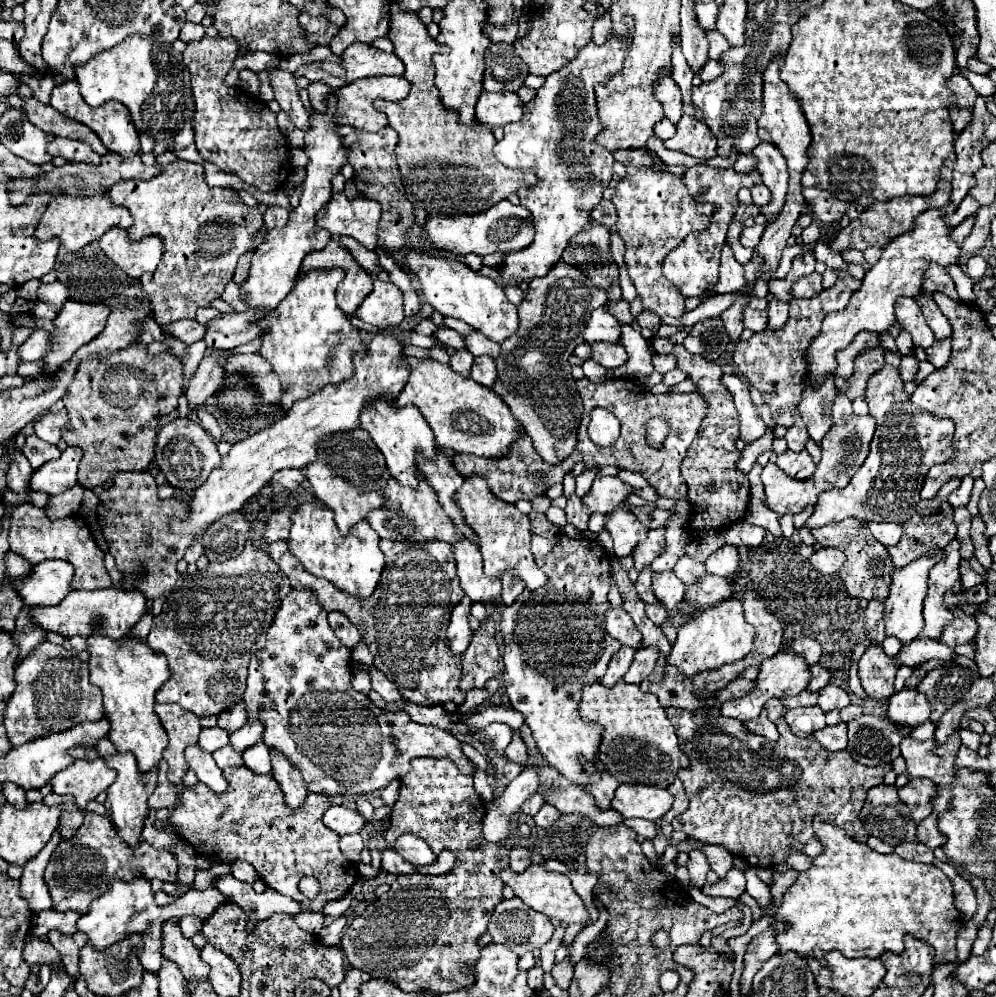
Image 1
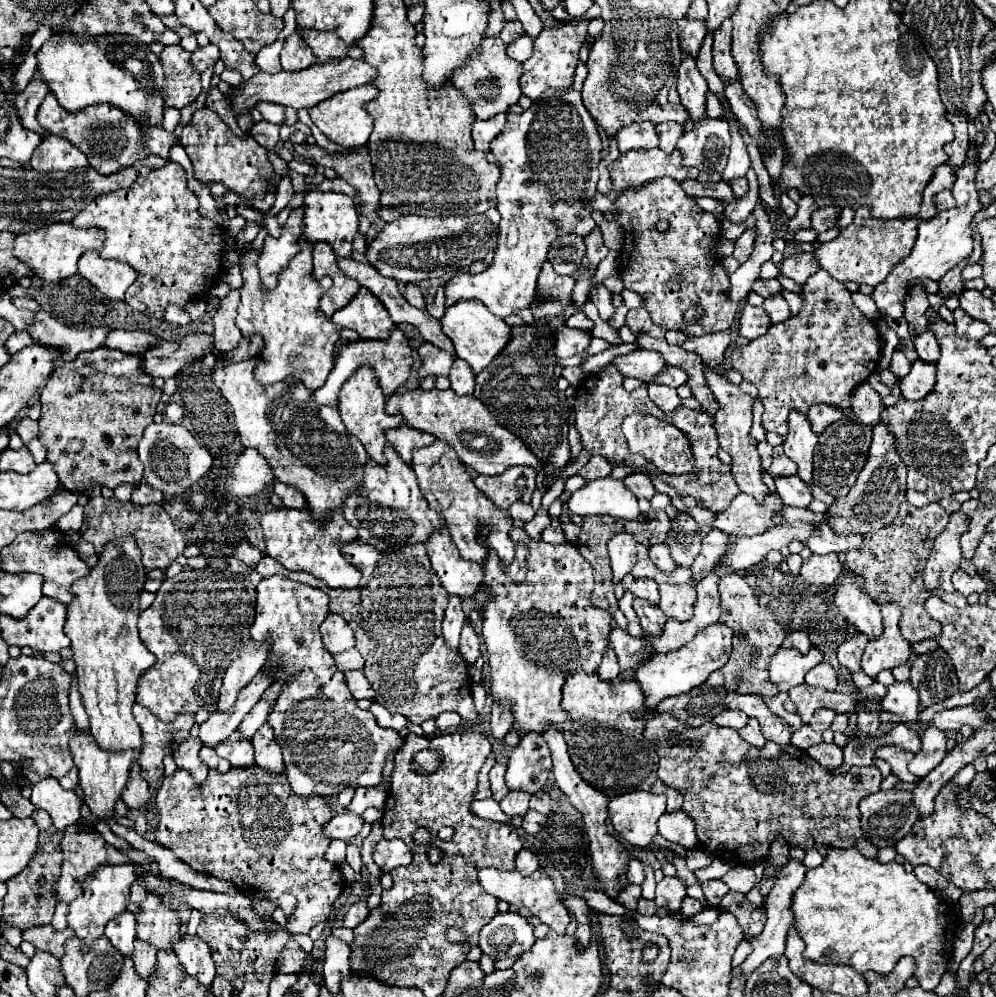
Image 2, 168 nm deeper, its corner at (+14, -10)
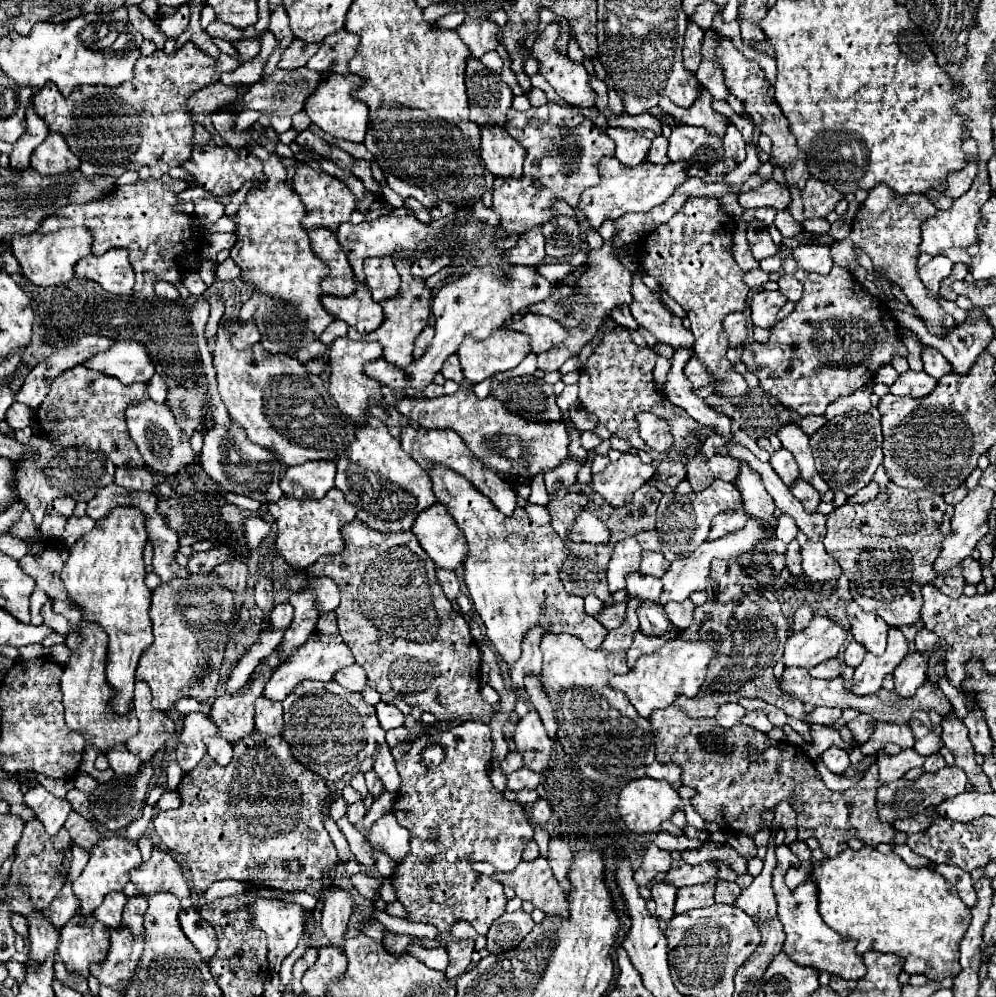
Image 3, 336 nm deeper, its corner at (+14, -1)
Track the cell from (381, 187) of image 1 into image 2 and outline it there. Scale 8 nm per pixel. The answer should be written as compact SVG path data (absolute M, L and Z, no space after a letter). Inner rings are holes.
M307 143L294 144L294 150L298 155L303 156L306 160L312 160L312 162L318 164L318 166L336 170L338 178L342 178L342 180L346 180L348 184L354 186L356 194L352 196L352 200L356 202L358 214L366 216L372 224L378 220L378 210L380 210L380 190L376 188L376 182L374 182L374 168L372 168L372 162L370 162L372 158L370 158L370 150L368 150L366 144L364 144L364 146L354 146L354 148L350 148L346 154L332 154L332 152L324 150L324 148L320 148L318 144L309 146Z

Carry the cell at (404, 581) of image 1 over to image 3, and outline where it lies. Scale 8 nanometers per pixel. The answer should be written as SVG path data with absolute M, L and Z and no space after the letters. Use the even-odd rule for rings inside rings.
M354 519L342 527L342 539L344 551L338 557L322 557L322 561L308 567L308 573L330 577L338 585L342 593L342 603L336 609L338 633L350 647L356 663L364 667L368 687L376 689L382 701L400 697L410 707L430 711L438 721L454 721L462 715L480 717L492 713L492 705L480 695L480 649L470 635L466 619L454 613L450 601L442 593L436 579L434 561L430 561L414 533L378 533L366 523Z

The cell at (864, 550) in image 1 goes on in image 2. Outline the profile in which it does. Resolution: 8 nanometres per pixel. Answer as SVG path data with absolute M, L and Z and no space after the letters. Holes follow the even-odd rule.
M844 570L836 586L836 606L840 614L854 626L858 632L864 632L868 638L876 638L882 632L882 614L880 606L864 592L864 580L852 570Z

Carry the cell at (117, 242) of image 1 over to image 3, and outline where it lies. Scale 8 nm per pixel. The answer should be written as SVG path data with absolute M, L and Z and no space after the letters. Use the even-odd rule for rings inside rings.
M110 249L104 255L88 255L78 261L74 275L102 285L108 293L130 293L134 287L134 269L126 249Z

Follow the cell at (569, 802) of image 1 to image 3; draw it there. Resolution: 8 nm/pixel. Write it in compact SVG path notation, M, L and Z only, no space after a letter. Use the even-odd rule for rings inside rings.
M504 789L504 797L510 799L510 801L516 801L516 803L522 803L522 805L532 805L536 799L538 799L538 793L536 791L510 791L510 789Z

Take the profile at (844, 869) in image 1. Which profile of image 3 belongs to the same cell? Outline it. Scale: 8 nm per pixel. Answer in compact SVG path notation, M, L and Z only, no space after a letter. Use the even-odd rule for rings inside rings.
M862 847L860 851L846 849L838 857L814 861L812 875L818 883L822 919L840 935L856 939L856 951L860 955L868 949L894 953L904 959L902 969L908 975L922 973L932 981L942 981L944 977L956 977L960 973L958 945L970 925L970 909L958 897L956 887L948 883L940 873L932 869L908 867L896 853L882 855L874 847Z

